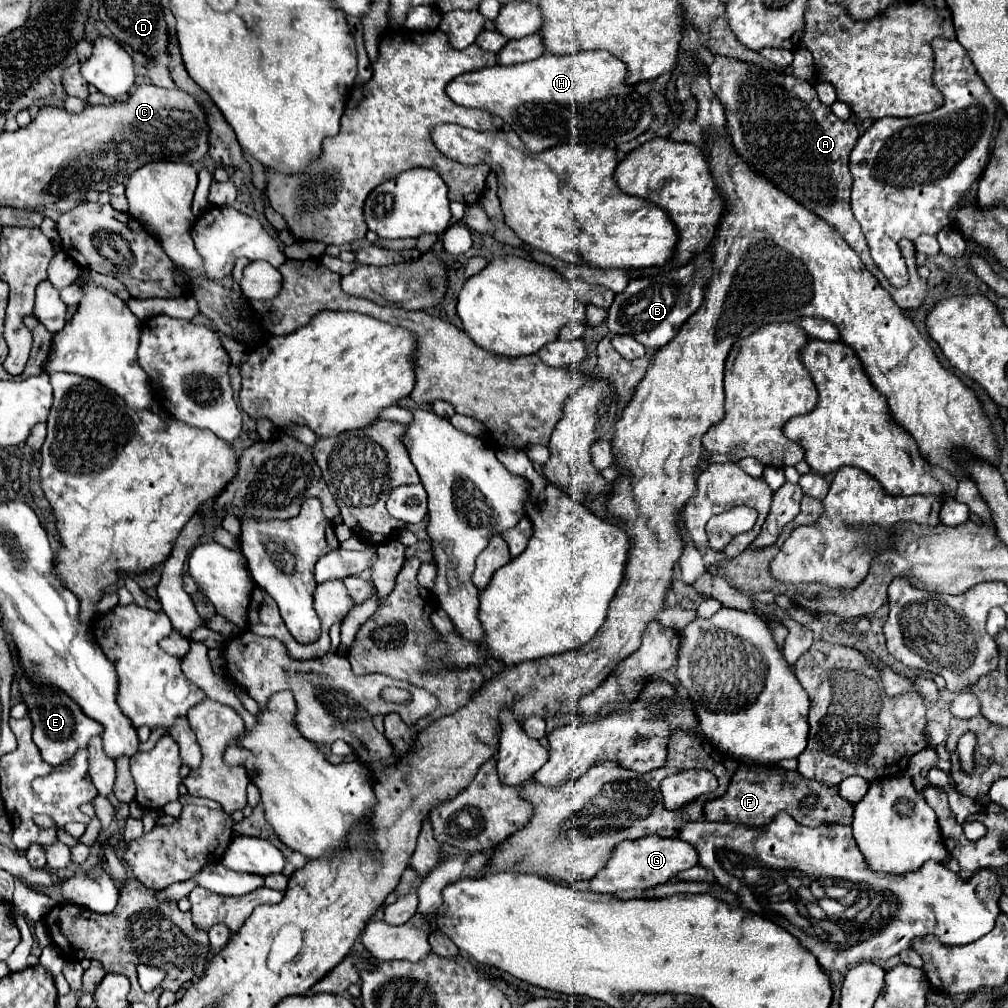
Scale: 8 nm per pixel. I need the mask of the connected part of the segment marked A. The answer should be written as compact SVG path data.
M714 59L710 65L710 87L724 107L732 145L736 153L740 153L742 161L758 177L768 179L780 191L788 193L794 201L832 225L846 239L846 243L860 253L866 269L878 279L878 283L894 297L900 307L918 309L928 295L928 279L922 279L916 271L914 245L908 239L900 239L900 251L906 259L910 283L902 289L896 289L886 281L870 257L866 237L850 209L852 177L848 171L848 155L860 135L854 119L840 121L832 109L818 99L810 81L794 75L784 75L778 69L764 69L762 65L742 63L736 59Z

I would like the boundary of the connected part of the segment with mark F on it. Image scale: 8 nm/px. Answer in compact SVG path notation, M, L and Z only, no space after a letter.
M762 765L762 783L760 783L760 771L758 767L740 767L734 773L734 779L728 787L728 791L712 799L704 805L704 817L708 821L732 821L732 823L746 823L750 827L764 827L772 821L772 817L778 811L790 813L798 823L816 827L824 821L830 823L852 823L854 805L840 797L838 785L826 785L822 781L804 781L798 771L784 771L776 765Z

